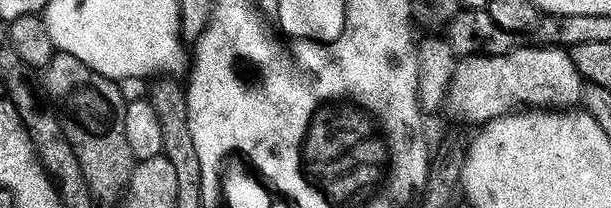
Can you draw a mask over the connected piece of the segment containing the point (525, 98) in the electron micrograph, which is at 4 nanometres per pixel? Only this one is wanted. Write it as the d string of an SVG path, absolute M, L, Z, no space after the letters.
M527 44L505 54L465 56L456 63L443 99L442 111L451 120L482 126L516 110L571 110L582 101L584 80L566 47Z

